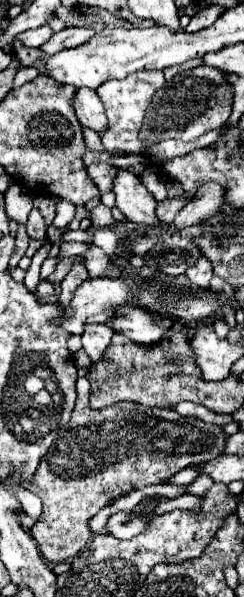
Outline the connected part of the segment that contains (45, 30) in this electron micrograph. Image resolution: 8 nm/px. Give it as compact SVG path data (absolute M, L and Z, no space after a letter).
M42 25L38 29L28 29L20 35L16 35L16 39L20 39L26 47L42 47L50 37L52 37L52 29L48 25Z

